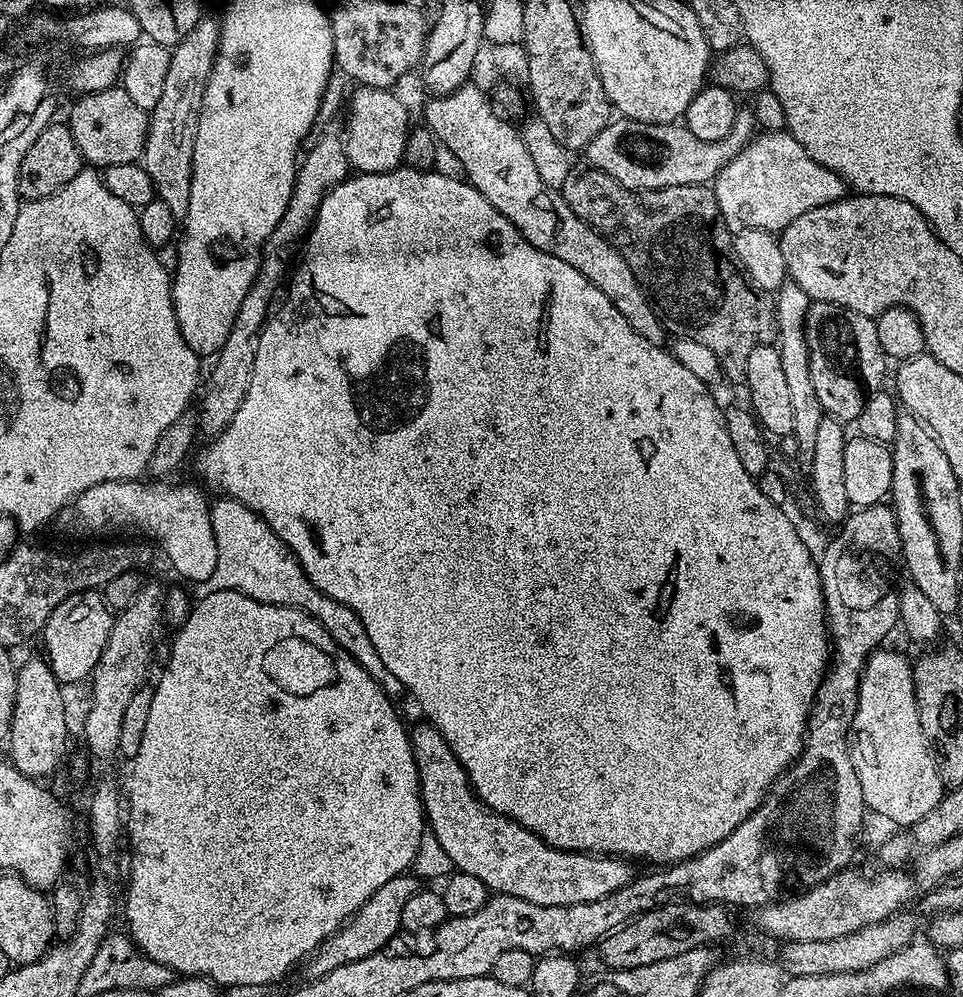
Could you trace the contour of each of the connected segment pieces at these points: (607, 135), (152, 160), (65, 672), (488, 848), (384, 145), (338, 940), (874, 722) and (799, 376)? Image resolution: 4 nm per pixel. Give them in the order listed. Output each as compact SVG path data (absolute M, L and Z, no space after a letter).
M741 107L736 113L734 130L718 142L702 142L687 134L660 136L661 125L647 124L641 120L613 119L590 141L586 149L587 163L591 167L610 174L627 188L665 188L666 186L690 186L708 184L753 139L758 125L751 107Z
M208 16L203 17L198 26L173 49L161 101L149 115L142 163L156 185L157 197L166 202L177 220L183 220L189 214L194 138L197 136L202 98L205 97L206 83L209 82L210 70L213 69L213 62L216 60L219 41L219 21L214 18L210 20Z
M96 590L76 592L53 610L42 629L43 655L61 685L69 686L68 684L76 684L79 680L87 681L91 677L96 663L102 658L102 650L106 650L113 619L112 609Z
M421 722L411 725L410 739L420 779L420 800L424 804L430 834L438 838L442 850L450 854L453 869L474 874L474 878L482 878L489 893L522 898L538 906L578 906L582 902L598 902L606 898L606 894L614 894L614 890L626 886L634 879L633 865L627 859L590 852L567 852L555 848L538 838L529 828L523 828L518 822L485 808L473 792L462 762L458 762L446 738L442 738L442 734L432 724Z
M387 88L355 89L348 104L348 121L344 124L342 139L348 163L357 173L389 172L401 167L404 147L410 129L408 108L395 96L395 91Z
M412 874L390 878L386 886L374 890L368 901L352 915L352 919L342 925L334 935L325 938L320 947L308 957L307 975L312 978L325 976L327 972L346 962L358 962L358 958L366 958L375 952L384 951L385 946L401 931L402 910L406 906L406 901L416 891L418 891L418 880Z
M885 650L873 651L868 658L868 663L864 666L864 674L860 678L860 697L858 698L858 706L856 707L856 717L852 719L851 731L854 733L854 739L851 741L852 761L856 767L858 774L858 782L862 782L862 794L864 795L864 803L869 813L877 812L880 816L885 816L888 820L893 820L896 824L908 824L915 826L922 818L926 818L926 814L930 814L930 810L934 810L941 799L945 796L946 789L940 781L940 776L936 772L936 762L934 753L929 745L926 737L922 734L922 726L918 718L918 702L916 701L916 683L912 677L914 671L913 661L907 660L900 652L884 652Z
M785 282L774 293L774 311L776 314L775 343L780 349L782 371L786 374L786 383L790 394L790 410L794 410L794 430L792 435L798 442L796 460L811 465L814 458L814 441L818 431L818 422L826 418L826 409L820 404L818 390L814 390L814 382L810 374L810 354L804 333L804 323L808 317L810 298L802 286L793 282Z

